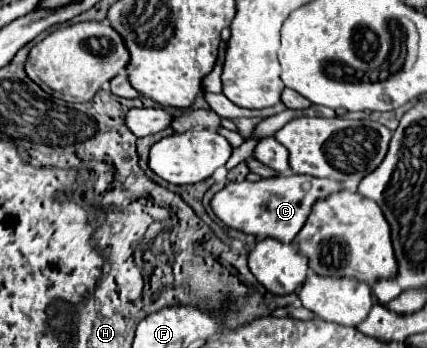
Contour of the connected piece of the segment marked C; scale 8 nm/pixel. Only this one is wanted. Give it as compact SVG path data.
M280 175L276 179L260 179L258 183L230 183L214 195L210 205L216 217L232 229L252 233L258 239L274 237L284 243L292 243L296 233L306 223L314 201L334 191L340 191L340 185L332 179L318 179L310 175Z

